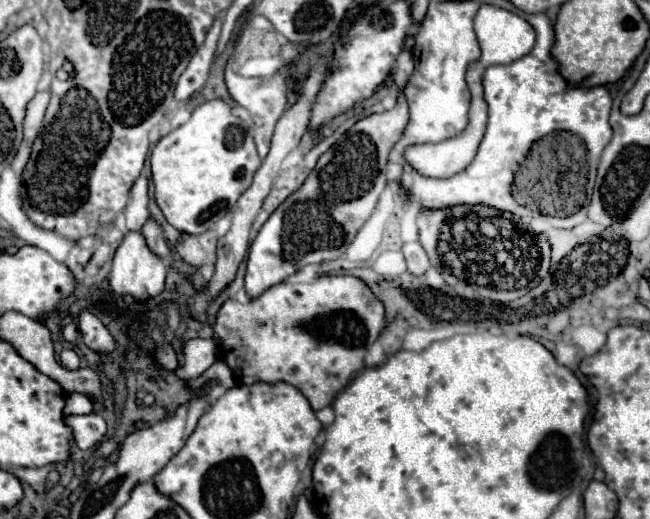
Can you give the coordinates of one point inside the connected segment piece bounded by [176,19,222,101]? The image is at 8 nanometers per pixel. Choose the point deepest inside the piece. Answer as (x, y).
(191, 81)

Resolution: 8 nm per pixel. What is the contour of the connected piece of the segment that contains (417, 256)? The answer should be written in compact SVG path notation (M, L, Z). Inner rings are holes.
M414 241L414 243L406 243L404 249L402 249L404 257L406 257L406 263L408 263L408 271L412 275L424 275L428 269L430 269L430 259L424 251L424 247Z

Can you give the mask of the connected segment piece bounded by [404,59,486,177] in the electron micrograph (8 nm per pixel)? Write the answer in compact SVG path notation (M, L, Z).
M478 59L474 61L468 71L466 71L466 83L472 95L472 107L470 107L470 123L466 127L466 131L460 137L452 137L448 141L442 143L434 143L434 145L412 145L406 149L404 157L406 161L420 173L426 177L452 177L456 175L460 169L466 169L466 165L472 161L472 157L476 155L478 143L484 135L486 129L486 103L482 99L482 75L484 75L484 63Z

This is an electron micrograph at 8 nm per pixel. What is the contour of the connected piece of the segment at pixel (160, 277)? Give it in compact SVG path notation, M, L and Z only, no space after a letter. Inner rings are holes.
M128 231L116 249L108 281L110 281L112 291L118 295L130 293L136 299L148 299L148 297L158 295L164 289L166 269L168 269L166 259L162 259L160 255L150 251L150 247L146 245L146 237L140 231Z

